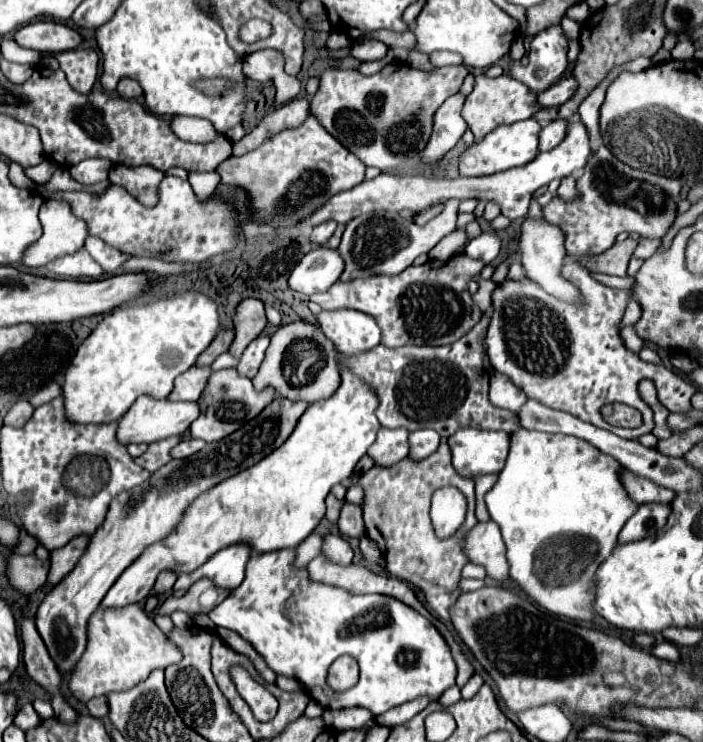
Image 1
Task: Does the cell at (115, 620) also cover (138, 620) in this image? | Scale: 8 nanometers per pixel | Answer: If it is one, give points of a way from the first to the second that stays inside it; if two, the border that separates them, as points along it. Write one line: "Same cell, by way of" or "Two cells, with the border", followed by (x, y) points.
Same cell, by way of (127, 614)

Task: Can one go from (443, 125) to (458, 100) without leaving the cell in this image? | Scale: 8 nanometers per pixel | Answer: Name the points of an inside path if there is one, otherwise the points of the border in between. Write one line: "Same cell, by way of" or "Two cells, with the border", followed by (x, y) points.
Same cell, by way of (450, 113)

